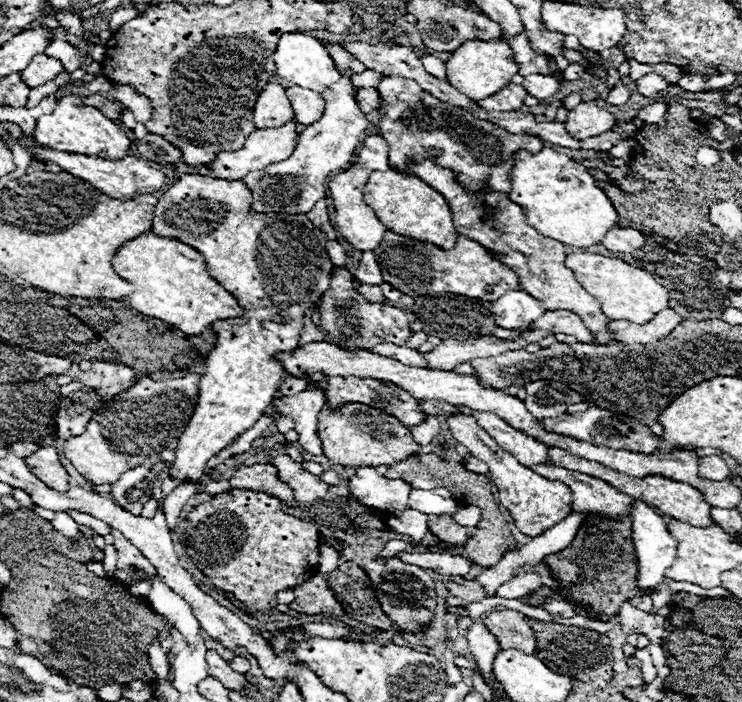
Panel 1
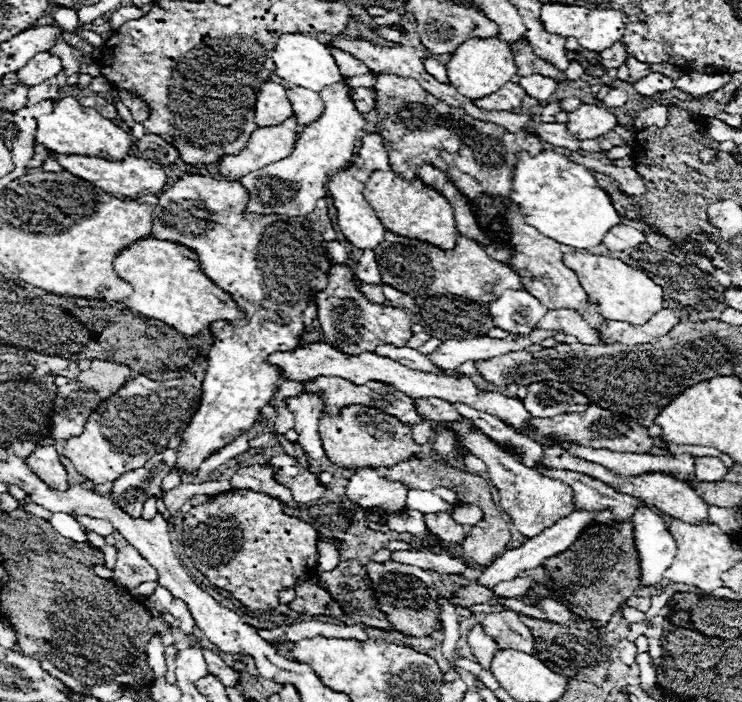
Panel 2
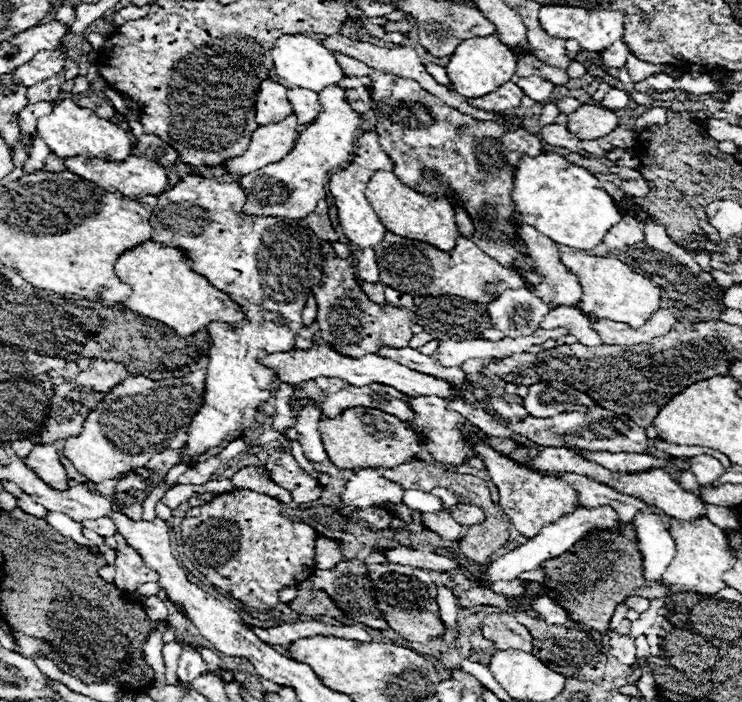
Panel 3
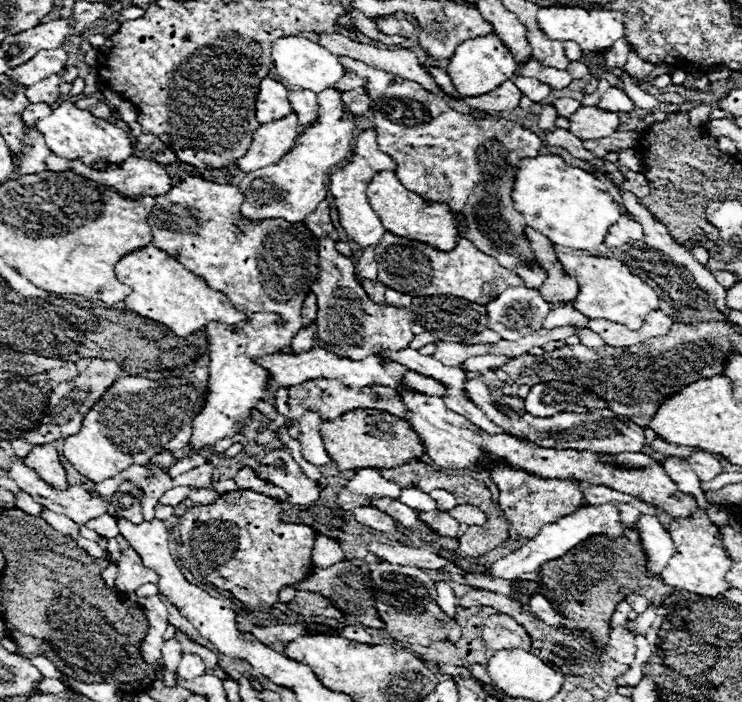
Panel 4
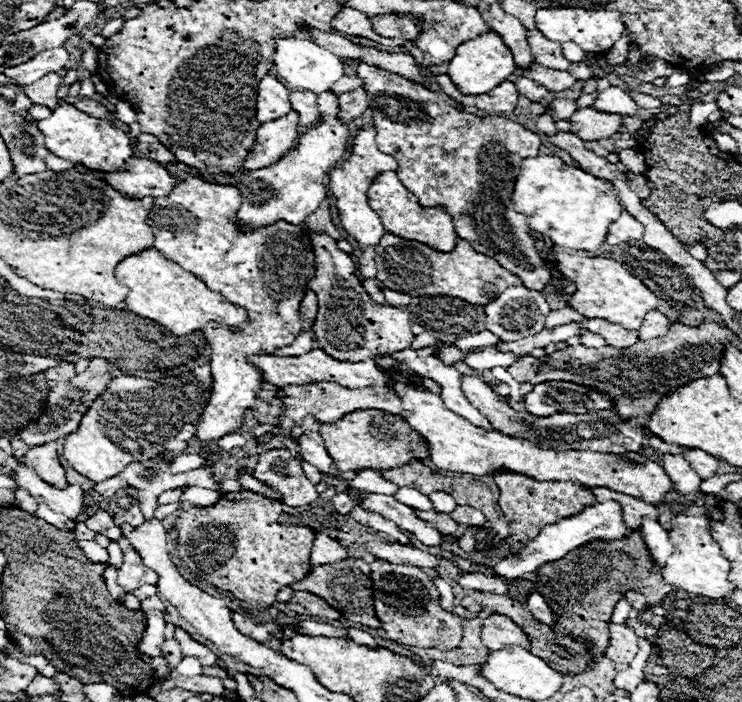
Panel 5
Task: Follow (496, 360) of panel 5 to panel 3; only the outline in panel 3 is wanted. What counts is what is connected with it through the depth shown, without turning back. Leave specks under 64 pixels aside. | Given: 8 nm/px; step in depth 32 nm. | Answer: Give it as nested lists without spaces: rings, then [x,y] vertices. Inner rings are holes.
[[[472,358],[472,360],[466,360],[460,368],[466,372],[466,374],[478,374],[486,364],[490,362],[496,362],[498,358]]]

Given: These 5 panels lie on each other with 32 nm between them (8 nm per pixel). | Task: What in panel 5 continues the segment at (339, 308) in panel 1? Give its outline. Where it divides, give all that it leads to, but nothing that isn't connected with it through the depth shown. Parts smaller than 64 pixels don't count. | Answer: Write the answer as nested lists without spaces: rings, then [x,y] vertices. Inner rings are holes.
[[[308,230],[314,248],[314,276],[308,288],[318,296],[318,316],[314,320],[314,340],[336,360],[360,362],[370,356],[382,356],[410,348],[414,334],[410,332],[410,312],[406,308],[376,304],[356,274],[354,260],[336,248],[336,240],[324,232]]]

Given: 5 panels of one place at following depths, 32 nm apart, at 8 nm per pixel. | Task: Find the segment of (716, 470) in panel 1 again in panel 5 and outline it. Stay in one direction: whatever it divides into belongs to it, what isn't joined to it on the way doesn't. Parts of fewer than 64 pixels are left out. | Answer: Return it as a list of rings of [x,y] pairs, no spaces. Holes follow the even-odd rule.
[[[688,450],[686,454],[682,454],[684,460],[692,466],[692,470],[702,478],[708,480],[710,476],[714,476],[720,460],[714,460],[714,456],[702,452],[702,450]]]

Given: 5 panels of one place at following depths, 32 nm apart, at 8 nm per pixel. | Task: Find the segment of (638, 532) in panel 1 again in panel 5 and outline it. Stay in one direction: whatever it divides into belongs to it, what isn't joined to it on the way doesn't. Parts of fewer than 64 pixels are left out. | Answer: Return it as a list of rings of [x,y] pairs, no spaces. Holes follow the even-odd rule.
[[[644,520],[640,534],[646,542],[646,546],[650,548],[650,554],[654,556],[654,562],[664,566],[666,560],[670,558],[670,554],[674,552],[674,546],[670,544],[670,536],[668,532],[656,522],[656,520]]]

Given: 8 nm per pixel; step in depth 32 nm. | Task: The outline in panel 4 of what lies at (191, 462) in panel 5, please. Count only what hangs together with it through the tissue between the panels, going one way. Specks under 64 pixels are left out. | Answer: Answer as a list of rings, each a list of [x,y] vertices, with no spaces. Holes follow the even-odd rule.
[[[192,454],[177,459],[177,462],[169,469],[170,476],[176,477],[188,470],[196,468],[207,462],[207,457],[201,454]]]

